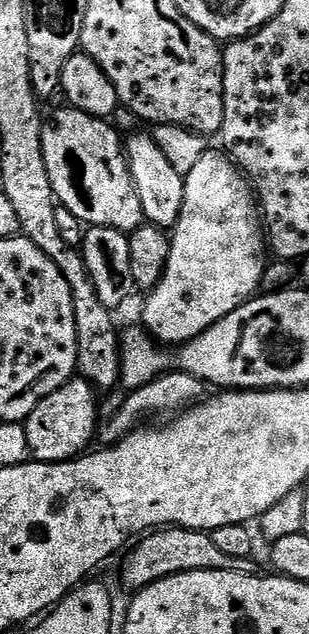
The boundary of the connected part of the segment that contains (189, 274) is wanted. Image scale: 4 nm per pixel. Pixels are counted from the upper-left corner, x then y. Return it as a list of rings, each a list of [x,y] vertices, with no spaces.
[[[208,150],[205,154],[201,154],[197,166],[193,166],[193,170],[189,170],[185,174],[185,202],[181,206],[181,218],[175,223],[175,227],[170,233],[171,249],[169,250],[168,266],[164,270],[164,276],[160,278],[159,284],[146,297],[148,300],[147,305],[143,308],[142,327],[146,328],[164,346],[178,346],[189,343],[200,336],[202,332],[213,327],[221,318],[233,314],[233,310],[237,310],[242,304],[246,304],[260,291],[263,283],[263,272],[269,263],[269,244],[265,239],[265,224],[261,219],[261,208],[257,203],[256,193],[239,165],[227,155],[226,151],[218,151]]]

